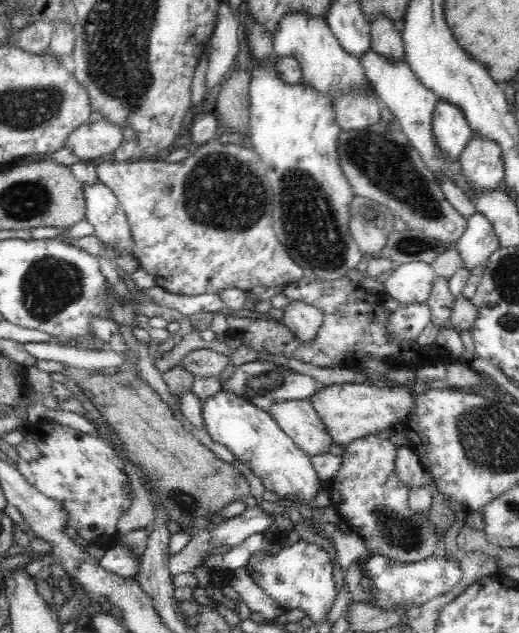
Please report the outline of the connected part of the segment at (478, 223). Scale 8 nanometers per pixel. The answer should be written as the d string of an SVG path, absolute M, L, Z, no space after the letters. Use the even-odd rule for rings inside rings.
M473 213L466 218L466 227L457 244L461 266L471 275L481 274L493 252L499 249L499 241L487 217Z

